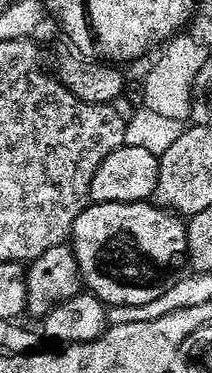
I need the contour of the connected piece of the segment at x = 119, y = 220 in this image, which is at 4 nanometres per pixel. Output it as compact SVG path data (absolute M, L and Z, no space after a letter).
M150 201L140 203L95 203L91 202L80 213L80 217L76 217L74 227L70 231L70 239L74 248L74 256L78 262L78 268L82 274L82 282L85 290L89 294L95 295L101 303L105 303L110 307L116 305L148 305L148 301L156 301L156 297L160 297L160 293L164 293L164 289L168 289L183 274L182 266L187 266L186 257L186 223L173 211L167 211L165 207L155 205Z

